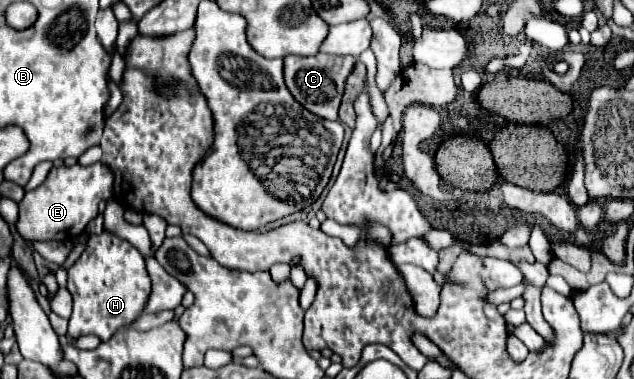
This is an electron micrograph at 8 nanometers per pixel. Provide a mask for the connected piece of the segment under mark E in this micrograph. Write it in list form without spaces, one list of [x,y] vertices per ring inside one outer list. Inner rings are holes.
[[[94,163],[88,167],[52,167],[46,181],[24,195],[20,201],[18,233],[30,241],[64,241],[84,233],[86,225],[98,215],[100,201],[112,197],[112,173],[104,163]]]

